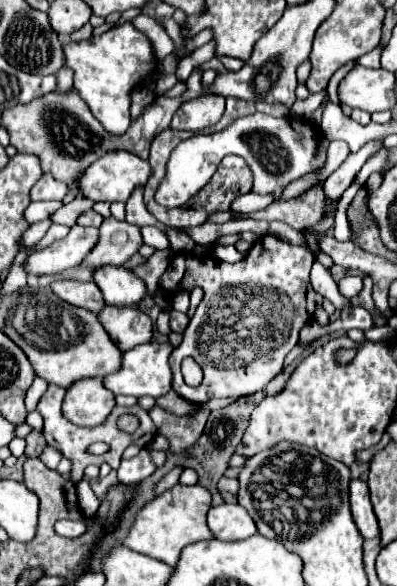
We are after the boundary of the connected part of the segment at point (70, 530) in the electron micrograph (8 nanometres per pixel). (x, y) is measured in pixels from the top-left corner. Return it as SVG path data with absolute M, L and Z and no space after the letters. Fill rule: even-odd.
M58 520L56 522L56 532L60 536L82 536L86 532L86 524L80 520Z

